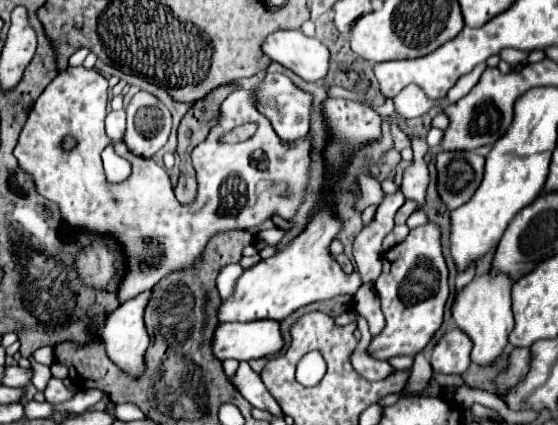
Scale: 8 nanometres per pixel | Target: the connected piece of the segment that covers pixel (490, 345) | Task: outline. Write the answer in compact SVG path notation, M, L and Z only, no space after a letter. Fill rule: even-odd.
M491 273L473 279L457 297L453 307L453 319L461 331L473 341L471 361L481 367L493 367L503 357L509 345L509 333L513 331L511 313L511 283L507 277L491 277Z

